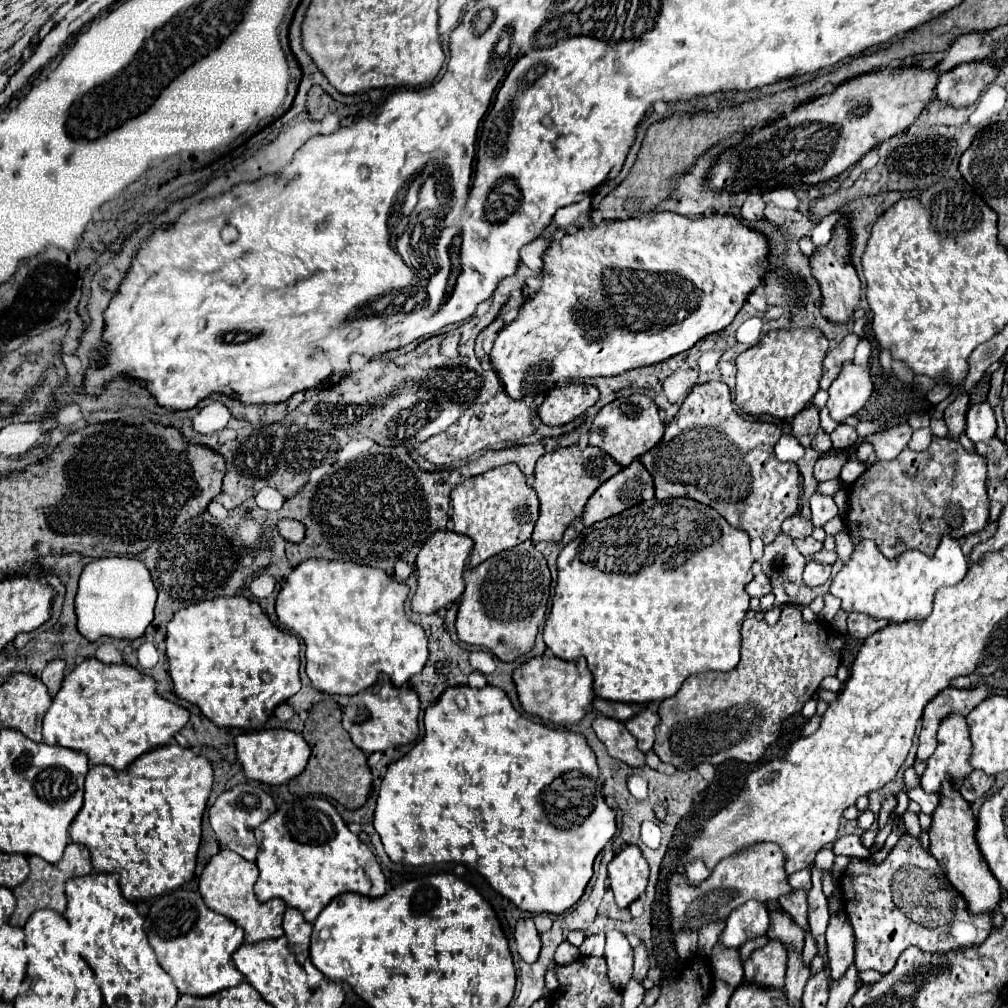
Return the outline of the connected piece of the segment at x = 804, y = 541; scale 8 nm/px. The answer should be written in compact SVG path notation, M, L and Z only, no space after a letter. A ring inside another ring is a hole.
M807 536L807 538L799 538L799 540L795 540L795 546L799 548L799 552L801 552L803 556L811 556L811 554L823 550L823 542L815 540L813 536Z

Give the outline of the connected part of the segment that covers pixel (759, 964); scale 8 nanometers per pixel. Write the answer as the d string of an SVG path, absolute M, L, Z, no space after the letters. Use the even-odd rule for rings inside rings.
M767 942L755 950L745 962L745 982L759 984L773 990L783 990L787 970L787 950L781 942Z

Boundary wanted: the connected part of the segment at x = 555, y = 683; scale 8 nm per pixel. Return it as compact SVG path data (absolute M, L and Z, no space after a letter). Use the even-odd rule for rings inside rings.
M549 650L543 656L531 658L525 664L521 664L515 674L517 694L521 700L521 706L527 714L535 714L541 720L553 724L553 726L573 726L583 720L587 714L587 708L595 700L593 692L593 676L587 668L587 660L577 658L573 662L563 662L561 658L553 656Z

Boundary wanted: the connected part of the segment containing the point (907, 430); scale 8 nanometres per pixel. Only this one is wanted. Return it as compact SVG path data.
M899 424L885 432L871 434L865 440L875 446L877 460L895 460L911 440L911 434L913 434L913 428L909 424Z

